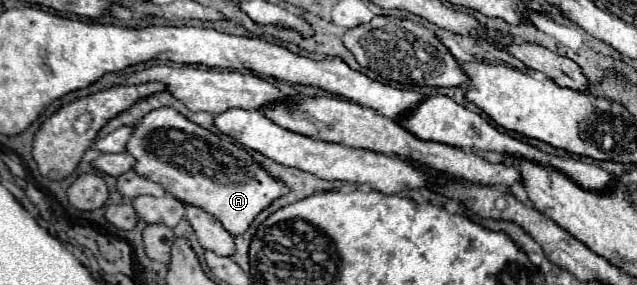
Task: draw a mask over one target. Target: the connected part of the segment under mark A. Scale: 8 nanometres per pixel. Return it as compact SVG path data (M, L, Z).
M173 108L149 112L141 124L135 126L127 152L137 160L137 174L159 182L177 200L207 210L233 236L243 234L257 214L267 210L273 200L287 194L287 186L271 178L245 148L211 134Z

